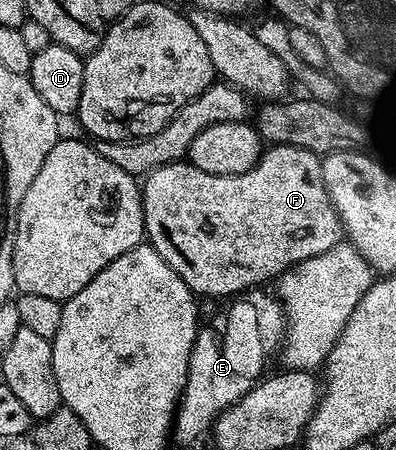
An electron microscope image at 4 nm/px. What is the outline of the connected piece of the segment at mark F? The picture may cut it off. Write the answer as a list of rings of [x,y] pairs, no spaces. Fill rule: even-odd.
[[[269,145],[258,157],[256,163],[239,175],[207,175],[207,171],[199,171],[199,167],[189,164],[188,160],[172,161],[163,167],[153,169],[151,172],[144,174],[140,190],[141,210],[145,220],[145,237],[148,244],[152,245],[155,251],[159,251],[159,255],[176,271],[179,279],[183,279],[183,283],[187,283],[187,287],[202,298],[204,298],[203,296],[230,296],[229,298],[232,298],[234,295],[244,294],[254,287],[264,286],[261,285],[264,281],[270,280],[269,282],[272,282],[303,259],[311,259],[315,255],[323,255],[323,251],[327,251],[339,244],[339,222],[321,183],[321,163],[318,154],[299,147]]]

